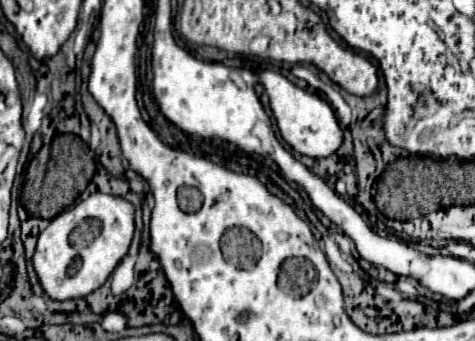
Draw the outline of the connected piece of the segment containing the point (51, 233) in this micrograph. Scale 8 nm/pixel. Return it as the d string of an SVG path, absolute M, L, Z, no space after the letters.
M95 192L83 202L63 210L39 234L33 252L33 268L43 292L51 300L85 298L105 284L109 274L127 254L135 230L133 206L111 194Z

